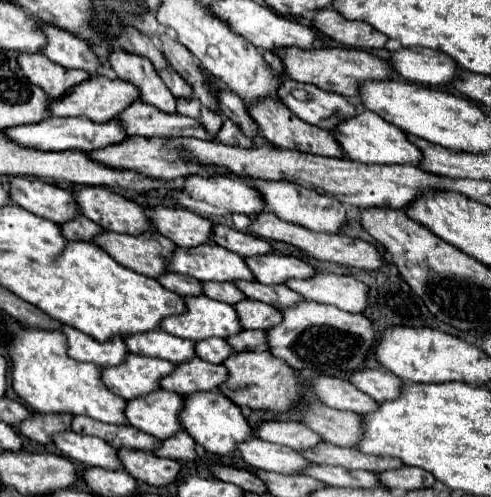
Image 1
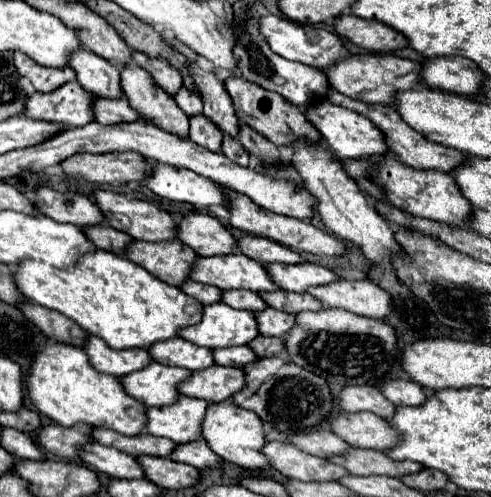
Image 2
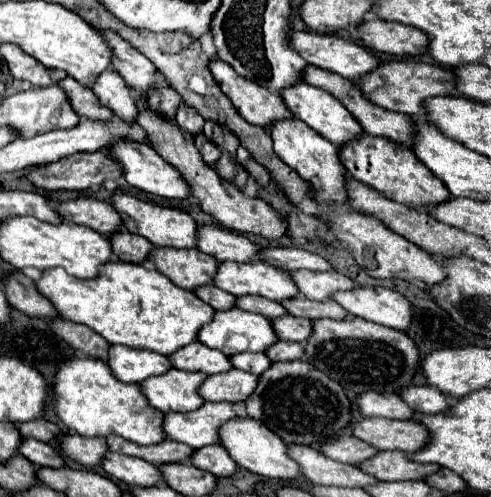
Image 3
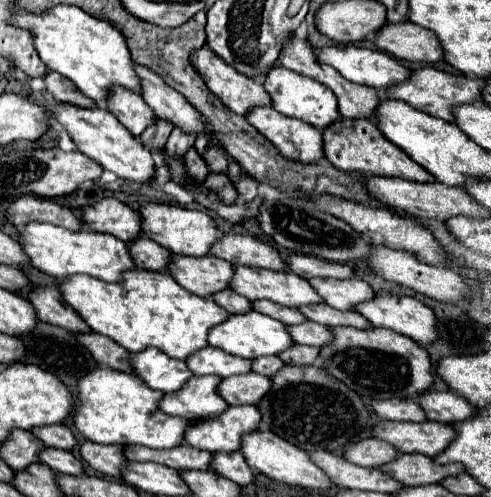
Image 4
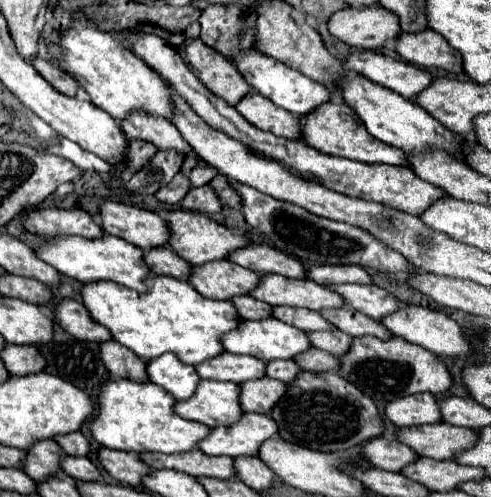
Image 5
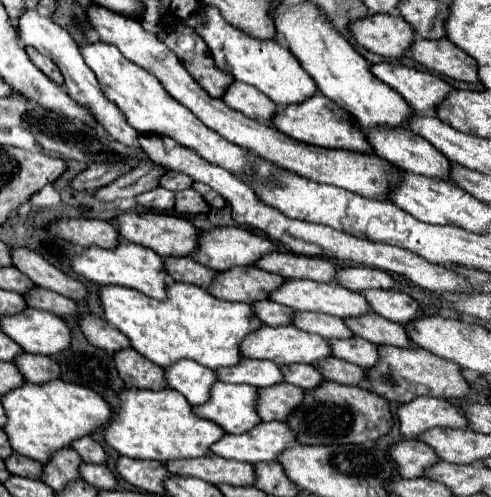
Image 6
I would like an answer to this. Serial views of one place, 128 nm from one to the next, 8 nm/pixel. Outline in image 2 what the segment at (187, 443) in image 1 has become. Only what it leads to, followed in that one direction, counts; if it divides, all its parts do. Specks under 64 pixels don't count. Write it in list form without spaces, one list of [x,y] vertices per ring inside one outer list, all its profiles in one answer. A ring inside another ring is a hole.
[[[196,440],[192,444],[180,444],[176,448],[176,452],[172,452],[170,456],[176,462],[184,462],[190,464],[198,470],[206,470],[206,468],[220,468],[222,458],[216,456],[212,452],[212,448],[208,448],[206,440]]]

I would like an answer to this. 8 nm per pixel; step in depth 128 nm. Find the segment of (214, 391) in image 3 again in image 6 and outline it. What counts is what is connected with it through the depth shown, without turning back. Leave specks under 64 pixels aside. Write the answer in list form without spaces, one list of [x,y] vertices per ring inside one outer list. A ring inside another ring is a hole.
[[[286,382],[270,388],[260,388],[258,400],[260,418],[264,422],[288,420],[288,416],[296,410],[296,406],[300,406],[300,400],[304,400],[304,390]]]

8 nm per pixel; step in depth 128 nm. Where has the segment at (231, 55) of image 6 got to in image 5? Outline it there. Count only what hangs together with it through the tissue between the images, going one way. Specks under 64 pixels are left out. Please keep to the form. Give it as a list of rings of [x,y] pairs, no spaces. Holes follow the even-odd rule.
[[[258,50],[238,52],[238,54],[232,58],[232,62],[236,64],[236,68],[238,68],[238,72],[244,76],[244,80],[246,80],[256,92],[260,92],[262,96],[266,96],[268,100],[272,100],[276,106],[280,106],[280,108],[284,108],[284,110],[288,110],[288,112],[292,112],[292,114],[296,114],[296,116],[304,116],[304,114],[312,112],[316,106],[324,104],[324,102],[330,100],[330,96],[332,96],[330,90],[328,90],[324,84],[320,84],[320,82],[316,82],[316,80],[304,76],[300,70],[294,70],[294,68],[286,66],[284,62],[278,62],[278,60],[266,56],[266,54],[258,52]]]

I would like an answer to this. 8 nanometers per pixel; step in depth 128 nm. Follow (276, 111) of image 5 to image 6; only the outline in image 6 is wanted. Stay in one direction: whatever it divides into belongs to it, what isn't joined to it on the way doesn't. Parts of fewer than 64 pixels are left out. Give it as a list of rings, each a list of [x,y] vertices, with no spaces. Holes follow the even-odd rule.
[[[236,80],[226,88],[222,100],[232,110],[238,110],[244,116],[258,120],[258,122],[268,122],[278,110],[278,106],[268,96],[264,96],[260,90],[248,84],[236,82]]]

